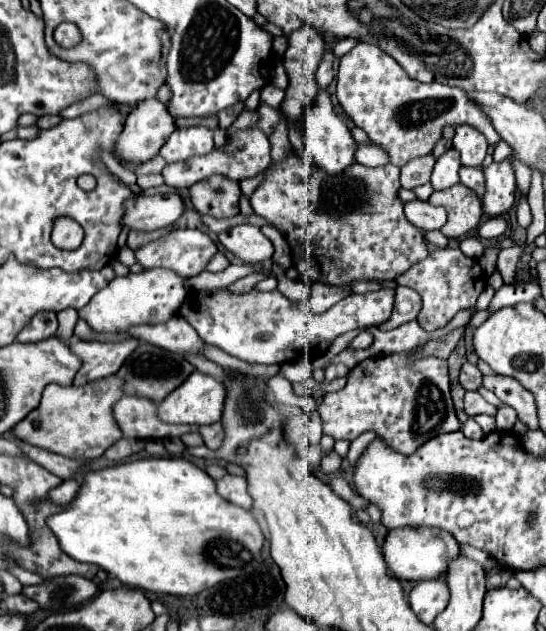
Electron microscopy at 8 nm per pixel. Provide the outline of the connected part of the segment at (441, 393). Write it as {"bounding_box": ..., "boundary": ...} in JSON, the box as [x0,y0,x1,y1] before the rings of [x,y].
{"bounding_box":[317,353,461,453],"boundary":[[[391,353],[391,355],[379,355],[373,359],[367,359],[353,367],[349,371],[347,385],[337,393],[327,393],[321,405],[317,407],[321,415],[323,435],[333,437],[335,441],[345,439],[353,441],[365,431],[375,431],[377,439],[381,439],[391,449],[397,449],[397,453],[415,453],[419,445],[425,441],[441,435],[459,431],[461,423],[455,415],[451,393],[449,393],[449,375],[447,375],[447,361],[437,357],[425,357],[419,361],[409,363],[409,353]]]}

